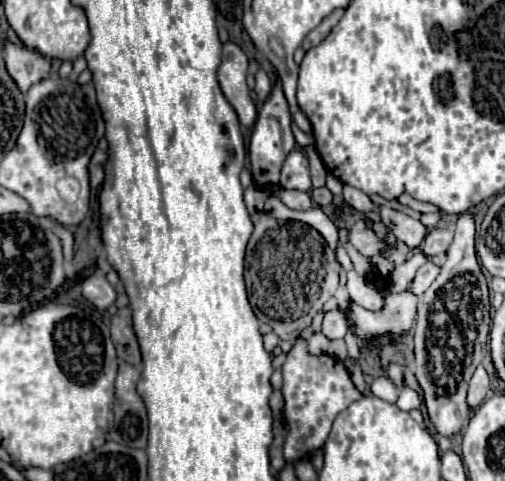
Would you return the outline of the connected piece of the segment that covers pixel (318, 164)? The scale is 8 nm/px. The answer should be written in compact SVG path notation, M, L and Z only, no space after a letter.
M306 145L304 147L304 153L308 155L308 161L310 161L310 173L312 173L312 185L314 187L322 187L326 183L326 169L314 149L314 145Z

